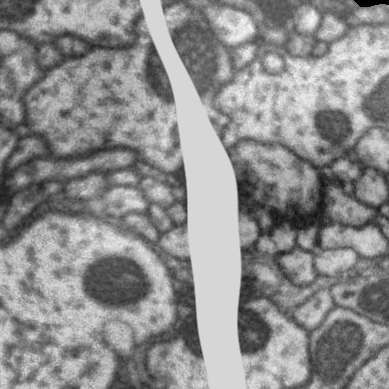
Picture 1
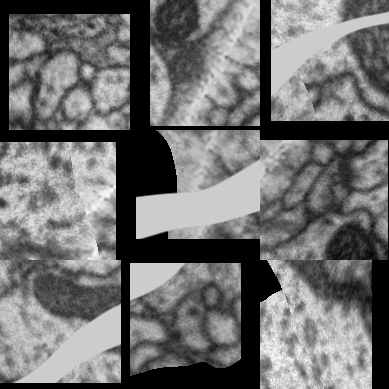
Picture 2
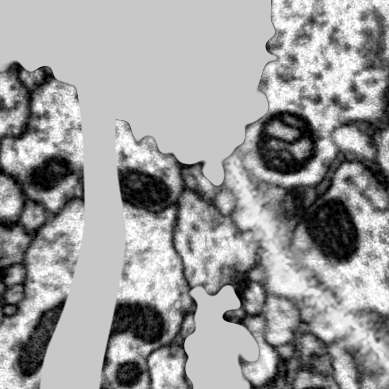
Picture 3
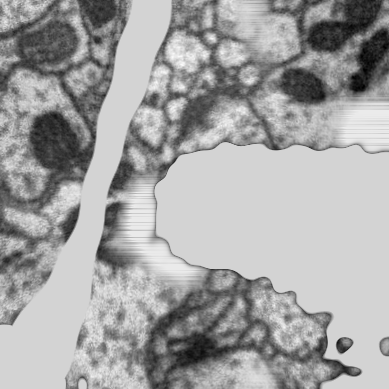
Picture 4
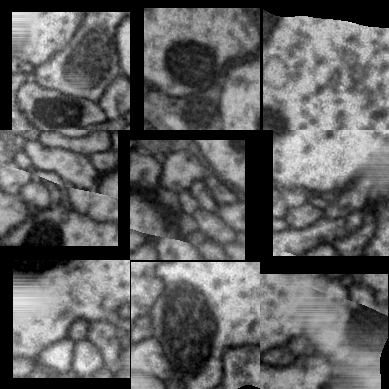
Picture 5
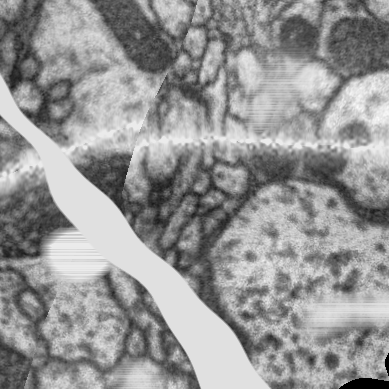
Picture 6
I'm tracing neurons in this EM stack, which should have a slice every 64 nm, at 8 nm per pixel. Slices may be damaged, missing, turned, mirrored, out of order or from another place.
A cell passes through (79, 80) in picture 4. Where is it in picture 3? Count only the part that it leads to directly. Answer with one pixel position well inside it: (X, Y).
(326, 327)

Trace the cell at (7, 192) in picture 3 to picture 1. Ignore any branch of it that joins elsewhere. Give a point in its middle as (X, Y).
(234, 25)

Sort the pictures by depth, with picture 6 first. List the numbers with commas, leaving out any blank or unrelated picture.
6, 2, 5, 1, 4, 3

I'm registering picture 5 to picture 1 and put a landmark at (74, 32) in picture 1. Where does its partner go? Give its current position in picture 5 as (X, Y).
(279, 368)

